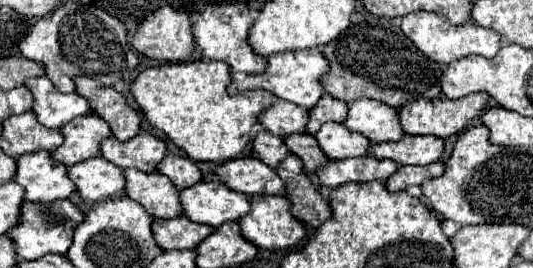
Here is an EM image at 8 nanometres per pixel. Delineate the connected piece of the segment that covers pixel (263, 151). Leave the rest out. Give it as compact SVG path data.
M259 131L253 137L253 153L259 161L263 161L265 165L271 165L275 169L275 165L279 165L279 161L283 161L283 157L291 155L287 145L283 145L281 137L275 137L267 131Z

